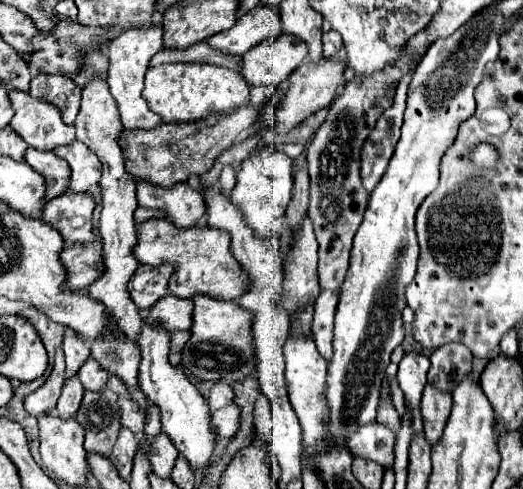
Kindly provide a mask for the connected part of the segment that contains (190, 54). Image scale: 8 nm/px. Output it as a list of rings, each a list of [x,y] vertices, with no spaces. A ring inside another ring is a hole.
[[[197,42],[185,50],[159,50],[149,66],[159,66],[167,62],[183,62],[183,64],[215,64],[215,66],[229,66],[231,70],[239,70],[241,58],[225,58],[217,50],[211,50],[205,42]]]

